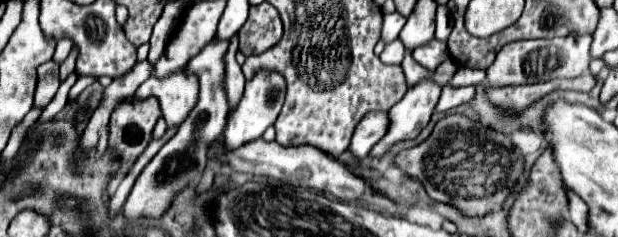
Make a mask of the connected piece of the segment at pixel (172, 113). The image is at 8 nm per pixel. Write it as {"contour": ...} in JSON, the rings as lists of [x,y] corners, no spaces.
{"contour":[[[179,70],[165,80],[157,80],[155,76],[151,76],[137,88],[135,96],[157,96],[167,126],[175,128],[183,124],[189,112],[195,108],[195,102],[199,98],[199,84],[195,76],[185,76],[183,70]]]}

